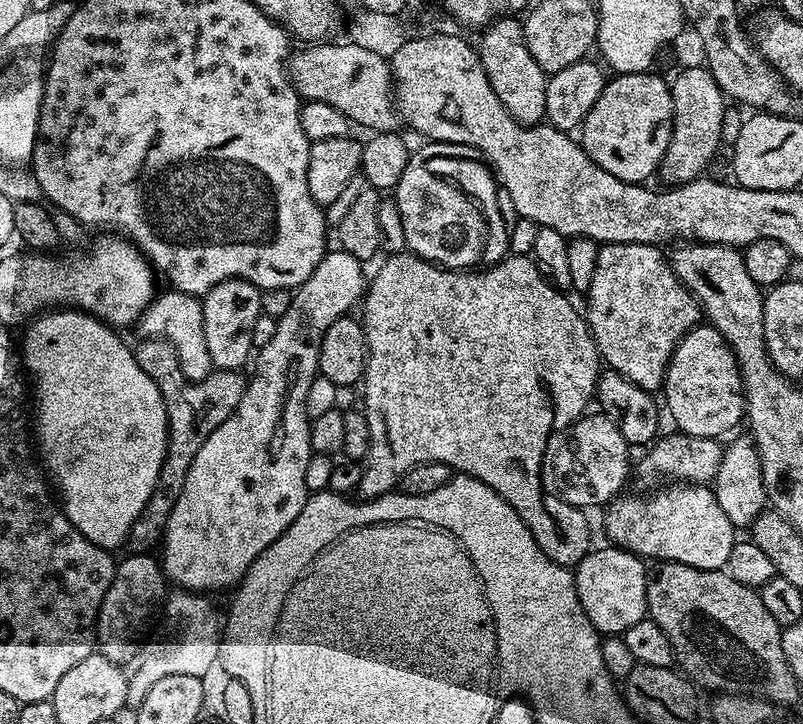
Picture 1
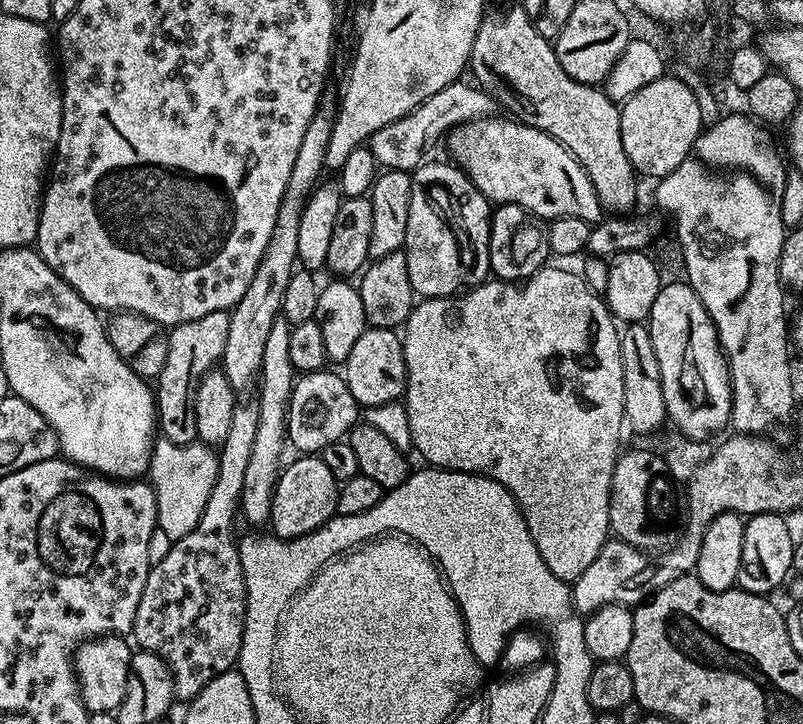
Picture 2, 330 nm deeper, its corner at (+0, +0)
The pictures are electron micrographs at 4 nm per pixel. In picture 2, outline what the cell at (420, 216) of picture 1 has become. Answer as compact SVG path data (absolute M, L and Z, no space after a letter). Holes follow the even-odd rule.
M413 187L410 194L410 211L406 218L406 238L402 249L410 286L417 297L454 296L461 291L460 283L466 280L466 264L460 261L460 244L447 224L445 213L435 207L428 196L427 187Z

